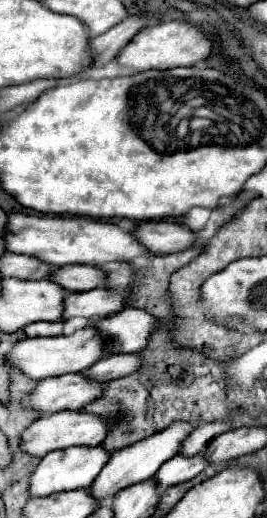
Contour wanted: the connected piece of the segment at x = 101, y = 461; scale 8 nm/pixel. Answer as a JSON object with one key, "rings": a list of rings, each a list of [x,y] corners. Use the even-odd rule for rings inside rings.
{"rings":[[[97,445],[97,447],[67,447],[63,451],[51,451],[41,459],[37,469],[33,471],[29,493],[33,497],[45,497],[45,495],[59,493],[59,491],[89,487],[95,481],[95,477],[99,475],[99,471],[105,467],[109,457],[111,457],[111,453],[101,445]]]}

